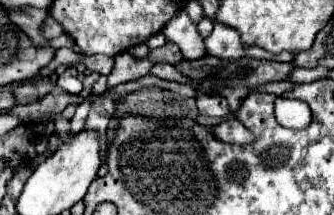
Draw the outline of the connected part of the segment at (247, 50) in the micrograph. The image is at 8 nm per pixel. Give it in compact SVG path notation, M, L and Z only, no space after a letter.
M214 23L214 31L210 37L204 39L208 55L220 57L220 59L240 59L240 57L254 57L258 60L269 60L278 62L291 62L293 54L290 52L282 52L278 55L272 55L256 45L246 45L240 39L240 33L228 25L222 23Z

